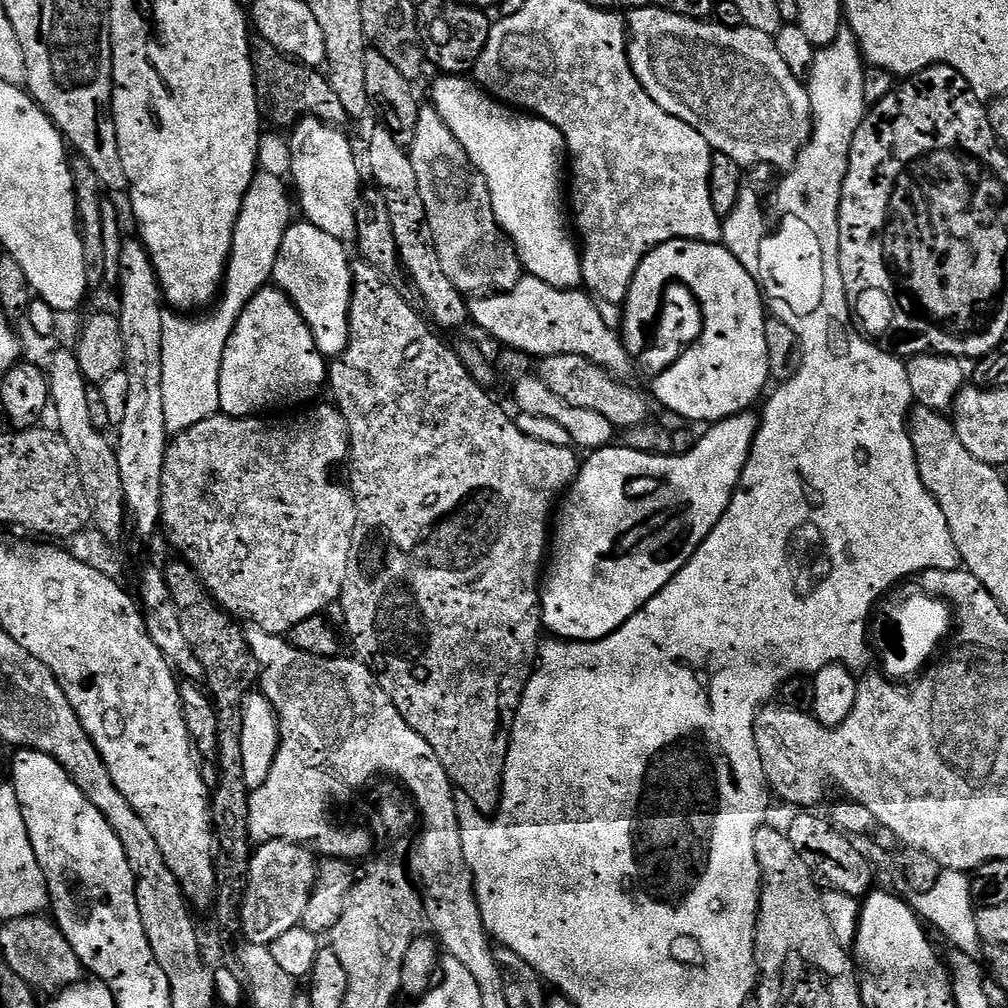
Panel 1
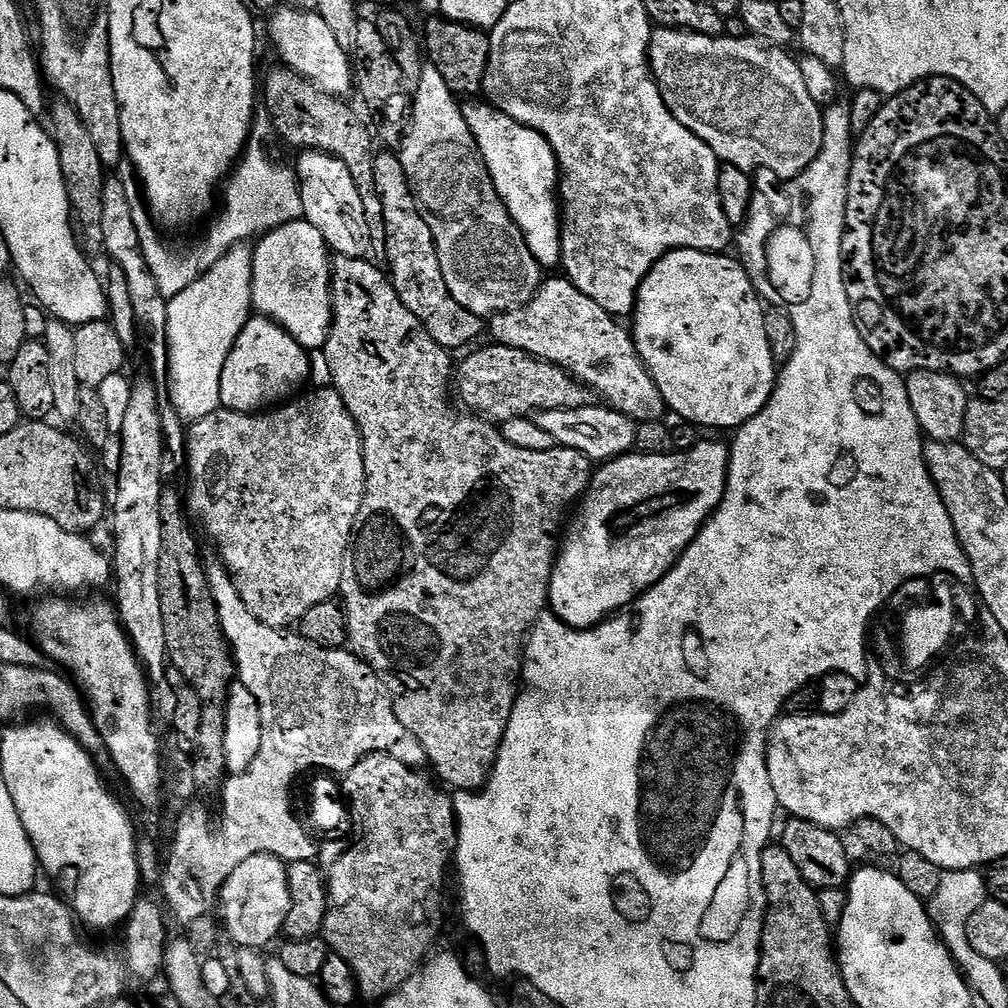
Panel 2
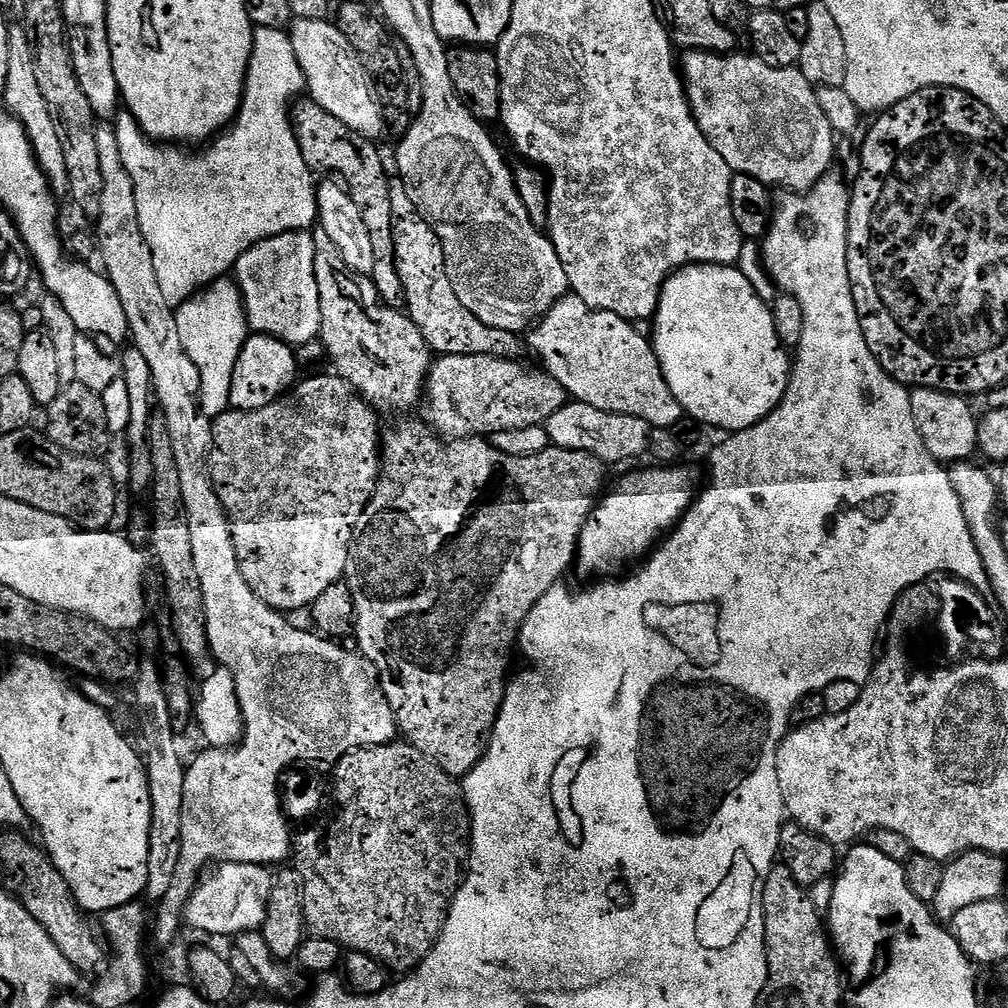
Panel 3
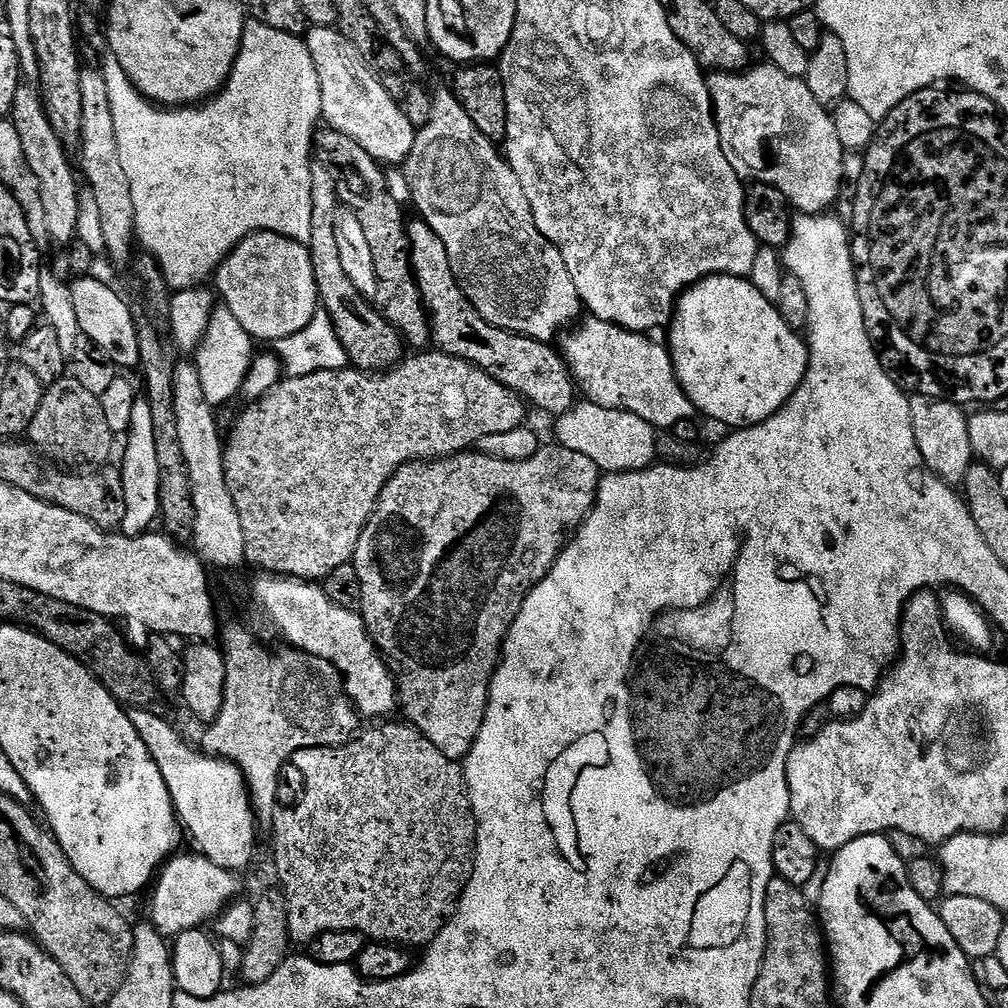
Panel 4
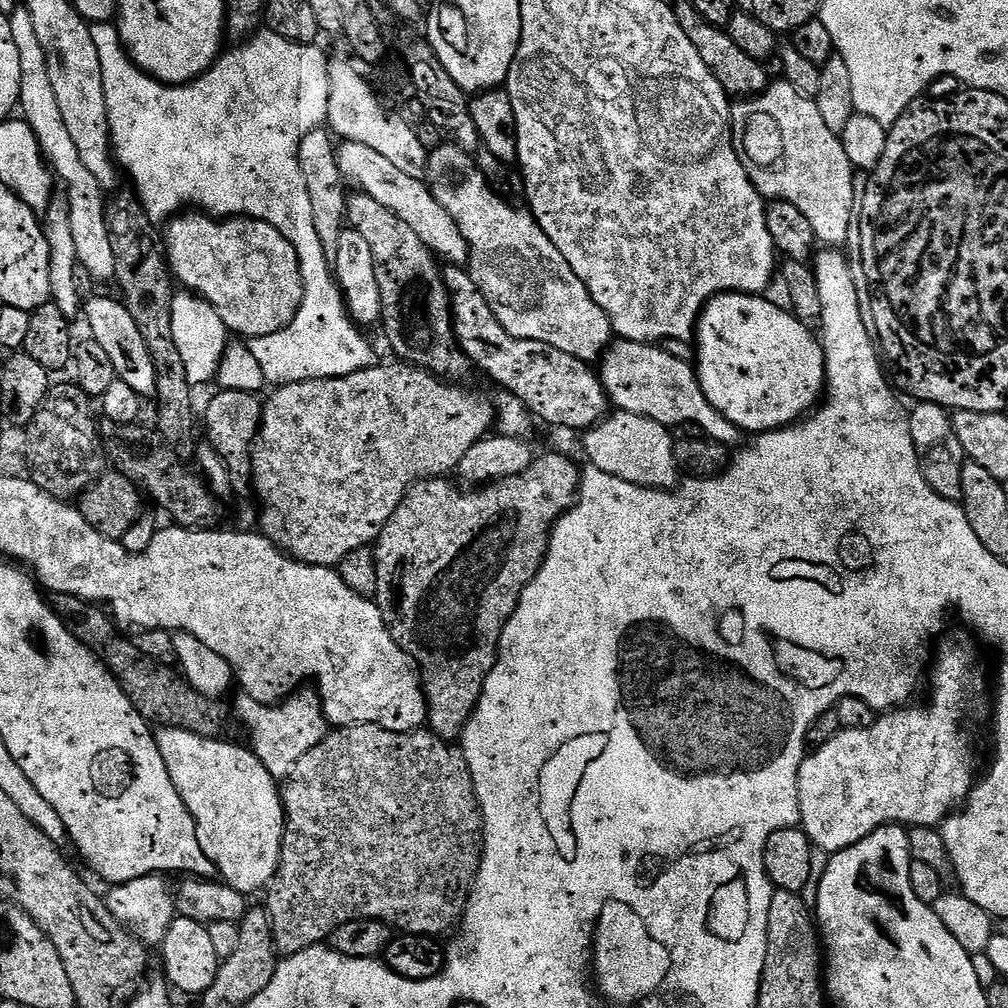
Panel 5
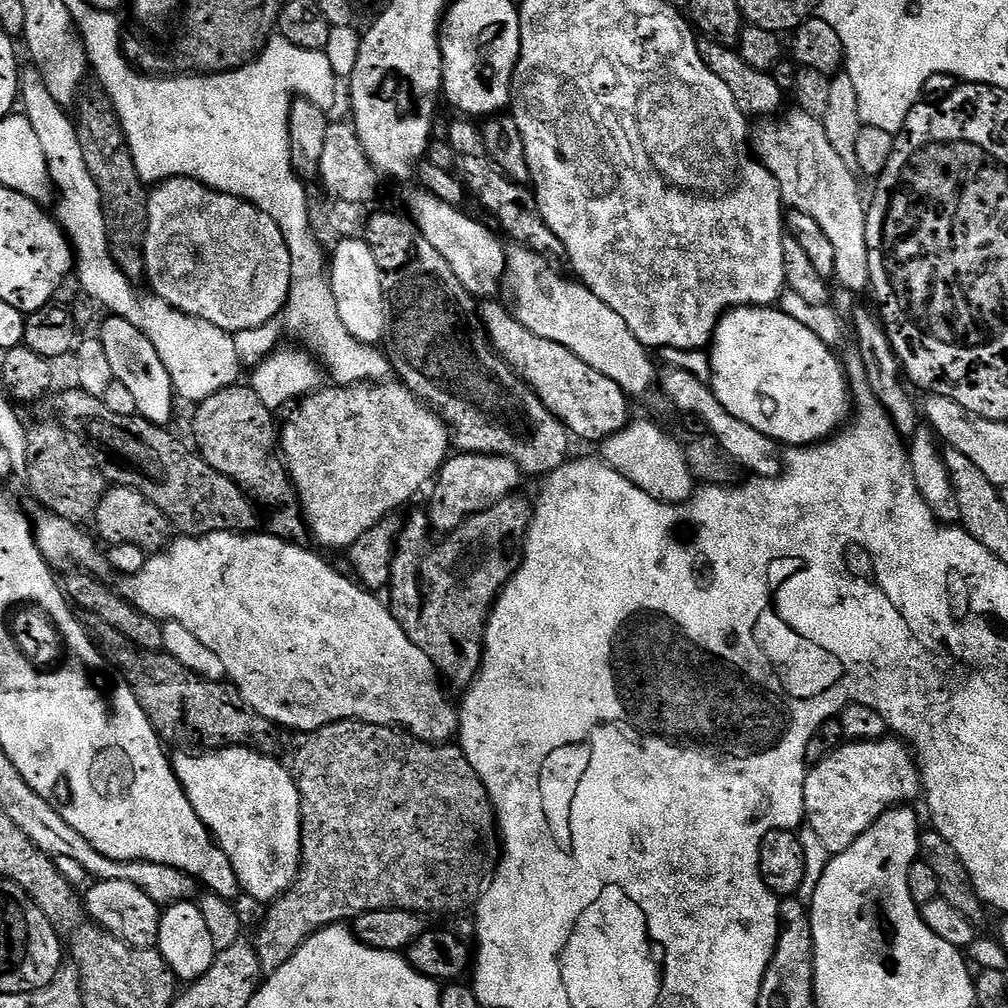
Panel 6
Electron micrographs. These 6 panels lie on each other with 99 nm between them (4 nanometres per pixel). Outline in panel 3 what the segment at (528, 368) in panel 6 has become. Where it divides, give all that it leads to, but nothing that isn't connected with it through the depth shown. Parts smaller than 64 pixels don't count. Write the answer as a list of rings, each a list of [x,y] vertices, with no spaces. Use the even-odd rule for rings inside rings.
[[[398,178],[390,183],[390,210],[392,211],[392,233],[398,278],[402,278],[406,314],[418,326],[422,338],[429,348],[440,356],[501,356],[507,360],[519,357],[526,344],[517,333],[486,326],[462,302],[450,286],[446,274],[446,258],[438,234],[416,212],[406,186]]]

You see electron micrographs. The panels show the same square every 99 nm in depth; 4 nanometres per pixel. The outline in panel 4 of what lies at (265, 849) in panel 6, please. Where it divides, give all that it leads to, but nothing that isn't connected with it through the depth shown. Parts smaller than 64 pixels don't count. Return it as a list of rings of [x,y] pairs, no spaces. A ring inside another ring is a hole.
[[[128,708],[130,722],[138,730],[138,738],[146,742],[150,758],[158,762],[162,778],[170,790],[172,805],[176,807],[176,818],[183,831],[192,835],[195,851],[206,856],[214,866],[237,874],[252,864],[256,856],[256,828],[258,817],[248,794],[248,784],[242,770],[230,760],[210,756],[199,747],[187,744],[158,713],[148,708]]]

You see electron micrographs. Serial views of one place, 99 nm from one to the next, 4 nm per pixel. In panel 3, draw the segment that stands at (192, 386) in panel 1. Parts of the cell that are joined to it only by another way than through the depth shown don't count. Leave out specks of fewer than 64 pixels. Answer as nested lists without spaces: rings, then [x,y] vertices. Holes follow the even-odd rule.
[[[232,278],[215,280],[207,288],[199,289],[183,306],[175,309],[175,313],[182,346],[186,354],[190,354],[190,362],[198,366],[200,408],[209,418],[221,416],[229,411],[230,378],[234,378],[238,354],[250,335],[240,287]]]

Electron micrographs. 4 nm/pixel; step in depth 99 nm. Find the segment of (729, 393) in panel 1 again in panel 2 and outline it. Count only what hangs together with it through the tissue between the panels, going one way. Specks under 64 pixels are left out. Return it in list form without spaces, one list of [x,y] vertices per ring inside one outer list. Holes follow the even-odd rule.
[[[679,248],[673,252],[667,252],[656,265],[646,274],[646,278],[640,287],[637,296],[636,307],[634,309],[634,339],[638,354],[644,359],[644,365],[648,367],[648,372],[656,372],[656,380],[660,380],[658,390],[662,394],[665,405],[677,412],[681,421],[705,428],[732,428],[739,430],[747,420],[754,418],[766,406],[766,402],[772,396],[778,383],[778,365],[770,354],[770,342],[766,342],[766,322],[764,321],[765,305],[762,303],[758,290],[752,285],[752,279],[748,277],[748,272],[740,263],[739,259],[731,255],[718,252],[703,252],[693,248]]]

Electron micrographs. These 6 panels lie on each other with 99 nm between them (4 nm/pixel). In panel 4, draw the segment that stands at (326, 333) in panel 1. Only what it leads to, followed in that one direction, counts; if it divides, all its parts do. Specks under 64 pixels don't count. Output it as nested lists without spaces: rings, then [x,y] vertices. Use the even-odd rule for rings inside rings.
[[[254,232],[248,235],[241,244],[239,244],[236,249],[229,256],[227,256],[222,263],[220,263],[220,267],[216,269],[214,273],[214,279],[216,279],[216,288],[215,291],[218,293],[220,291],[220,296],[222,299],[223,307],[228,308],[230,310],[230,314],[234,314],[234,318],[238,318],[238,323],[242,326],[242,330],[246,330],[246,334],[250,334],[252,336],[253,341],[260,342],[260,340],[269,340],[269,342],[275,342],[281,340],[282,338],[290,338],[290,334],[298,334],[298,330],[302,330],[302,326],[306,326],[308,323],[312,321],[314,318],[314,314],[318,310],[318,305],[320,304],[320,295],[318,294],[318,286],[314,282],[314,266],[310,262],[310,254],[308,253],[307,244],[299,244],[298,242],[294,242],[290,238],[286,238],[282,234],[278,234],[277,232]]]

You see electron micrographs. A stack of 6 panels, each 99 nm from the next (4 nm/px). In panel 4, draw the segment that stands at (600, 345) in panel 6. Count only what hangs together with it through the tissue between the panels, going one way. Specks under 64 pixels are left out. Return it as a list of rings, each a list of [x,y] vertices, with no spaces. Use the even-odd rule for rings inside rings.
[[[436,92],[432,106],[429,124],[417,131],[414,146],[402,165],[412,195],[410,204],[416,207],[415,215],[426,221],[438,238],[442,238],[450,258],[450,270],[454,270],[454,278],[462,294],[466,294],[474,310],[478,310],[486,322],[513,332],[515,336],[555,341],[556,335],[559,337],[565,330],[571,329],[582,316],[578,286],[574,286],[574,278],[570,278],[570,270],[566,270],[562,254],[558,254],[542,230],[538,230],[534,210],[530,210],[530,202],[526,198],[526,190],[522,190],[522,182],[518,182],[518,174],[514,174],[501,149],[488,140],[474,122],[470,122],[470,114],[462,110],[455,92]]]

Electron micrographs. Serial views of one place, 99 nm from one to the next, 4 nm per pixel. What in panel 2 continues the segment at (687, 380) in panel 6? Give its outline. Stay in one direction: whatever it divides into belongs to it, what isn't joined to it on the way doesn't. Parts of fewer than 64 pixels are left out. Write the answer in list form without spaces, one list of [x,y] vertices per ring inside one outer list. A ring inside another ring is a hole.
[[[567,278],[560,280],[545,279],[536,291],[536,297],[526,302],[521,308],[511,308],[509,312],[499,312],[490,320],[490,336],[497,344],[505,344],[511,348],[522,350],[526,354],[536,356],[560,368],[565,368],[577,380],[591,388],[607,407],[626,414],[631,420],[664,420],[666,405],[653,379],[649,379],[648,367],[638,354],[636,342],[631,331],[623,328],[617,317],[611,316],[598,302],[586,298],[582,290],[578,290]]]

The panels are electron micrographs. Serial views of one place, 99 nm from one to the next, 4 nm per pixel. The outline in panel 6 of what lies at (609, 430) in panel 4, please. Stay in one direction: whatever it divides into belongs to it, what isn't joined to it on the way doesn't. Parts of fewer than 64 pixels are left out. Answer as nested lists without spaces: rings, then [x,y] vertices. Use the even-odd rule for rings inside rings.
[[[633,419],[618,434],[603,441],[602,459],[622,478],[634,482],[638,490],[664,504],[686,504],[692,498],[694,481],[684,457],[684,448],[668,432],[663,432],[652,420]]]

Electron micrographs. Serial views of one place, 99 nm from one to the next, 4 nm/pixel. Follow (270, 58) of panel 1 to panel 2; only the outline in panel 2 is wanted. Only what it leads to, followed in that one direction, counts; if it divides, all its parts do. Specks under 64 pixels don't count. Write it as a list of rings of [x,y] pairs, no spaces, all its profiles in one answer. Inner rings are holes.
[[[277,66],[268,77],[262,80],[262,104],[266,109],[266,115],[272,122],[272,131],[277,137],[281,136],[290,147],[295,150],[307,150],[309,152],[325,152],[342,162],[346,162],[346,168],[350,170],[350,176],[354,178],[354,186],[358,186],[358,194],[362,194],[362,206],[366,210],[366,222],[370,230],[372,246],[371,255],[376,258],[387,257],[386,230],[384,229],[384,215],[382,214],[382,202],[380,195],[376,193],[374,182],[374,162],[377,149],[372,149],[372,132],[364,125],[364,120],[341,97],[326,94],[318,86],[314,86],[306,78],[302,78],[292,68]]]

